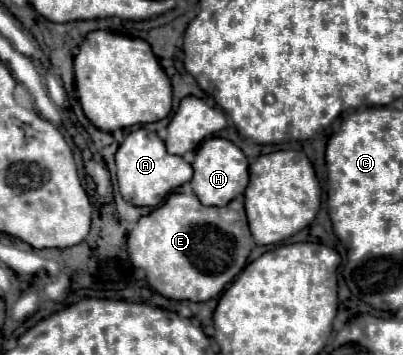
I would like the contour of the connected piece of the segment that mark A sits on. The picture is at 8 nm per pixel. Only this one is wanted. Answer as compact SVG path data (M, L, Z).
M145 128L133 130L125 142L119 146L115 154L117 162L117 182L119 182L119 192L125 202L133 206L149 206L155 208L165 202L165 198L179 186L191 180L193 168L187 164L181 156L173 156L165 150L165 142L155 134Z

